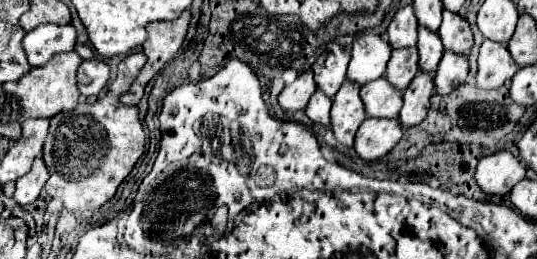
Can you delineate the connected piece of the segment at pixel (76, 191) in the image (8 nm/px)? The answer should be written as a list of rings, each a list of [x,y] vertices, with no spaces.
[[[143,52],[125,56],[119,64],[115,82],[103,98],[97,98],[93,104],[77,104],[75,110],[59,112],[59,116],[51,118],[49,136],[43,144],[43,162],[51,174],[45,190],[49,196],[61,198],[67,210],[77,212],[101,208],[115,196],[119,184],[129,176],[145,152],[145,132],[137,116],[137,108],[119,102],[119,96],[129,90],[143,64]]]

